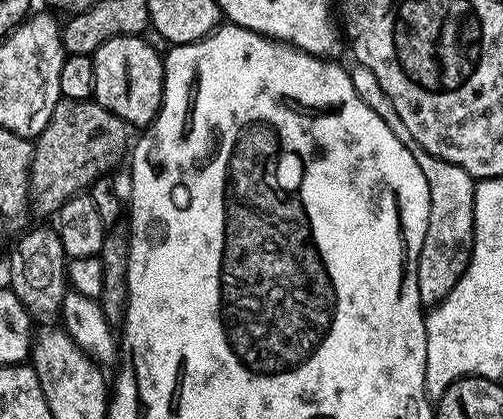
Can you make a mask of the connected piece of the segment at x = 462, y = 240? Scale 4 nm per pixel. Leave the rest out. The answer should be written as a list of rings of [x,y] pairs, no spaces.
[[[355,65],[350,68],[350,73],[357,97],[361,97],[361,101],[365,101],[365,105],[369,105],[369,109],[373,109],[373,113],[377,113],[377,117],[381,117],[389,129],[393,129],[393,137],[397,137],[397,141],[401,141],[401,145],[413,153],[413,161],[417,161],[417,165],[421,165],[421,173],[425,173],[425,181],[429,185],[429,221],[417,261],[417,289],[424,305],[437,305],[451,292],[471,259],[471,242],[475,240],[473,205],[476,180],[465,173],[465,169],[429,154],[415,140],[413,133],[409,133],[409,128],[405,126],[405,121],[397,117],[389,97],[385,97],[385,89],[381,89],[373,72]]]

